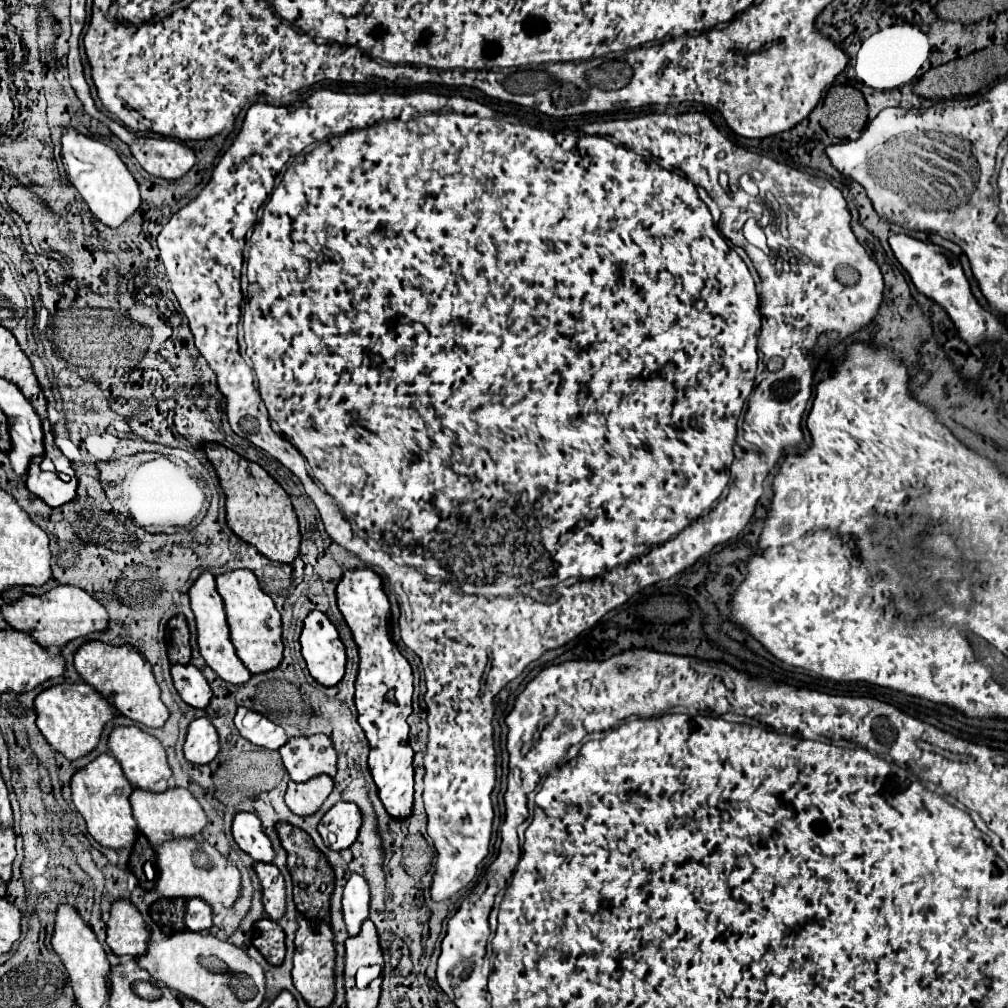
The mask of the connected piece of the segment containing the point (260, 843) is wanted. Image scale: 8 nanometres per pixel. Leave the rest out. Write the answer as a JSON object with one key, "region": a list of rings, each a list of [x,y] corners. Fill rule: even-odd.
{"region":[[[238,813],[232,823],[232,835],[238,847],[248,853],[254,861],[272,863],[274,861],[274,847],[268,835],[262,829],[262,823],[252,813]]]}

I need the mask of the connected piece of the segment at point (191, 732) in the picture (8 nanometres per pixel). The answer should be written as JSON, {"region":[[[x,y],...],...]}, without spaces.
{"region":[[[208,717],[194,719],[188,729],[188,737],[184,743],[184,755],[194,765],[208,765],[216,759],[220,751],[218,731]]]}

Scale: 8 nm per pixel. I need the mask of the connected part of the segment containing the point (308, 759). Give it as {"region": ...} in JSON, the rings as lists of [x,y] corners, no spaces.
{"region":[[[326,735],[292,737],[280,749],[284,767],[292,781],[304,783],[318,775],[336,775],[336,751]]]}

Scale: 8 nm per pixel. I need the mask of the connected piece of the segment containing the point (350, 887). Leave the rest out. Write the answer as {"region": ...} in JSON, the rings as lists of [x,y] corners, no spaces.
{"region":[[[354,873],[348,879],[344,887],[342,909],[344,909],[344,921],[348,927],[348,935],[358,935],[370,911],[370,887],[362,875]]]}

